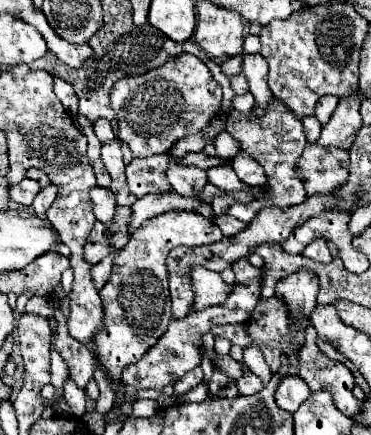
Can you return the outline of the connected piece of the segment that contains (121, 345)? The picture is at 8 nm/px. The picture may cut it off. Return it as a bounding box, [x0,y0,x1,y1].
[92,211,222,407]

